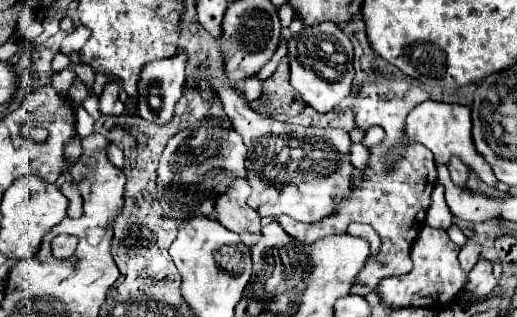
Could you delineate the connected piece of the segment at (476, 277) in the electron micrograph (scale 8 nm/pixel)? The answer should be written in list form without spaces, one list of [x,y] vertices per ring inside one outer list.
[[[479,260],[469,274],[469,282],[467,282],[465,290],[473,292],[475,298],[483,298],[495,286],[497,286],[497,280],[493,278],[493,262],[491,260]]]

